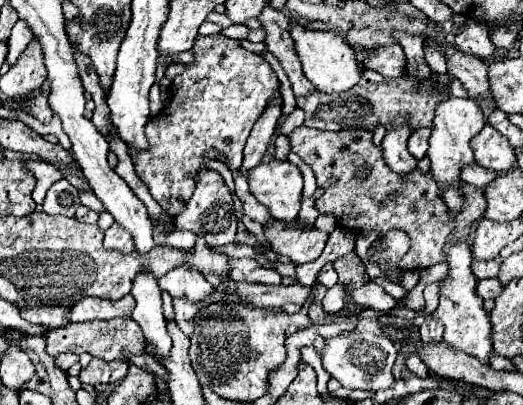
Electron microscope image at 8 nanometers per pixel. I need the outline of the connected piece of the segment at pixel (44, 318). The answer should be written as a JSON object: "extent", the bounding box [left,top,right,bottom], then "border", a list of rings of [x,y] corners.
{"extent":[21,306,67,330],"border":[[[37,306],[37,308],[21,308],[21,316],[31,324],[41,324],[49,330],[67,326],[67,306]]]}

